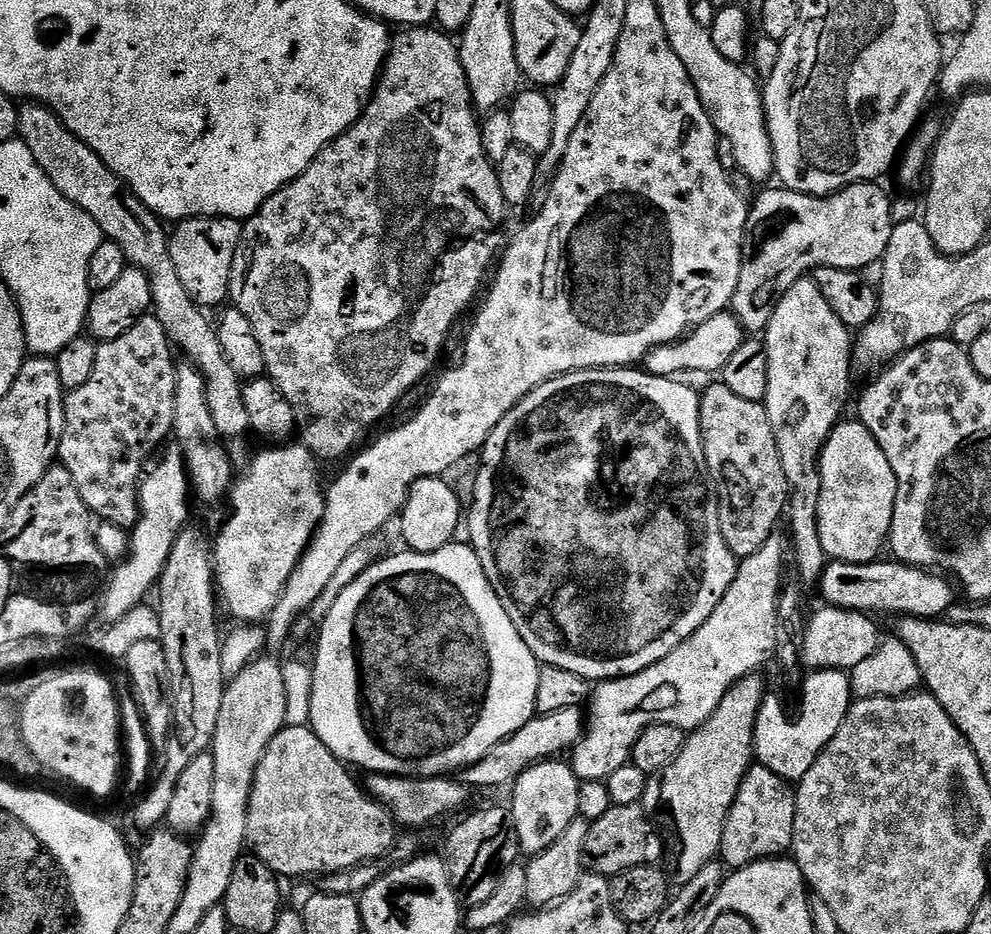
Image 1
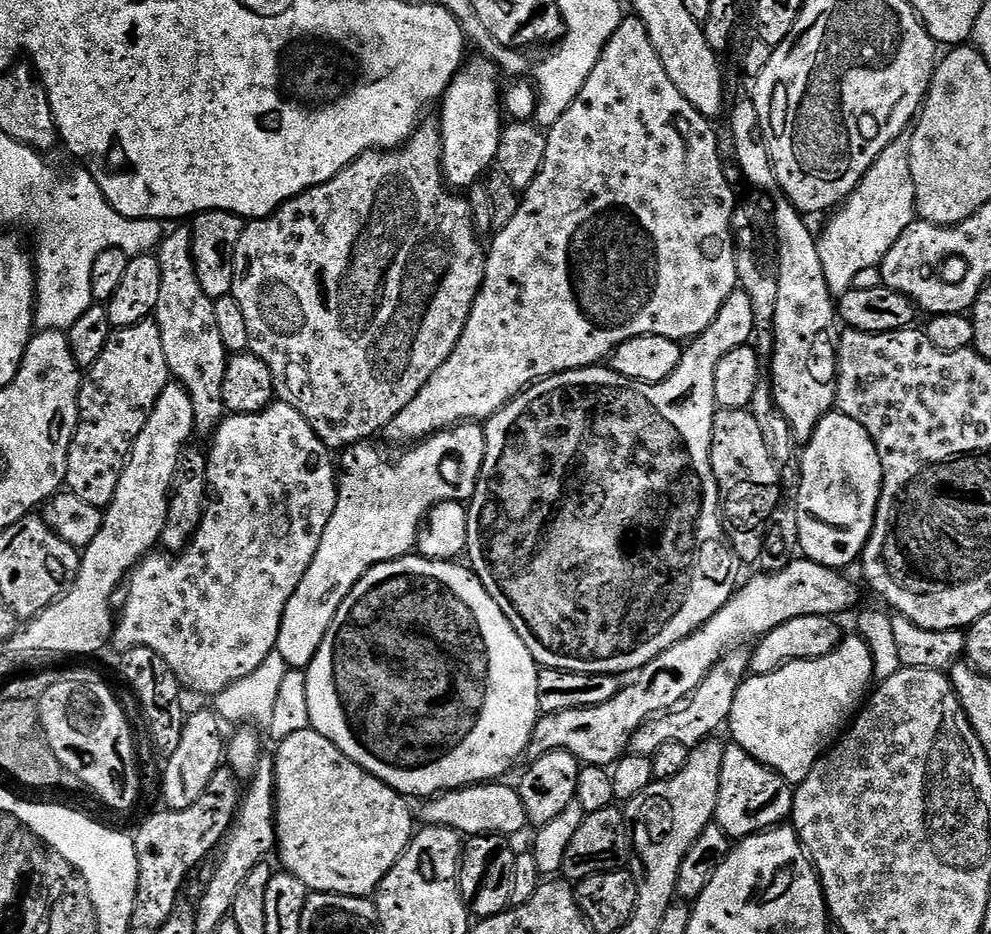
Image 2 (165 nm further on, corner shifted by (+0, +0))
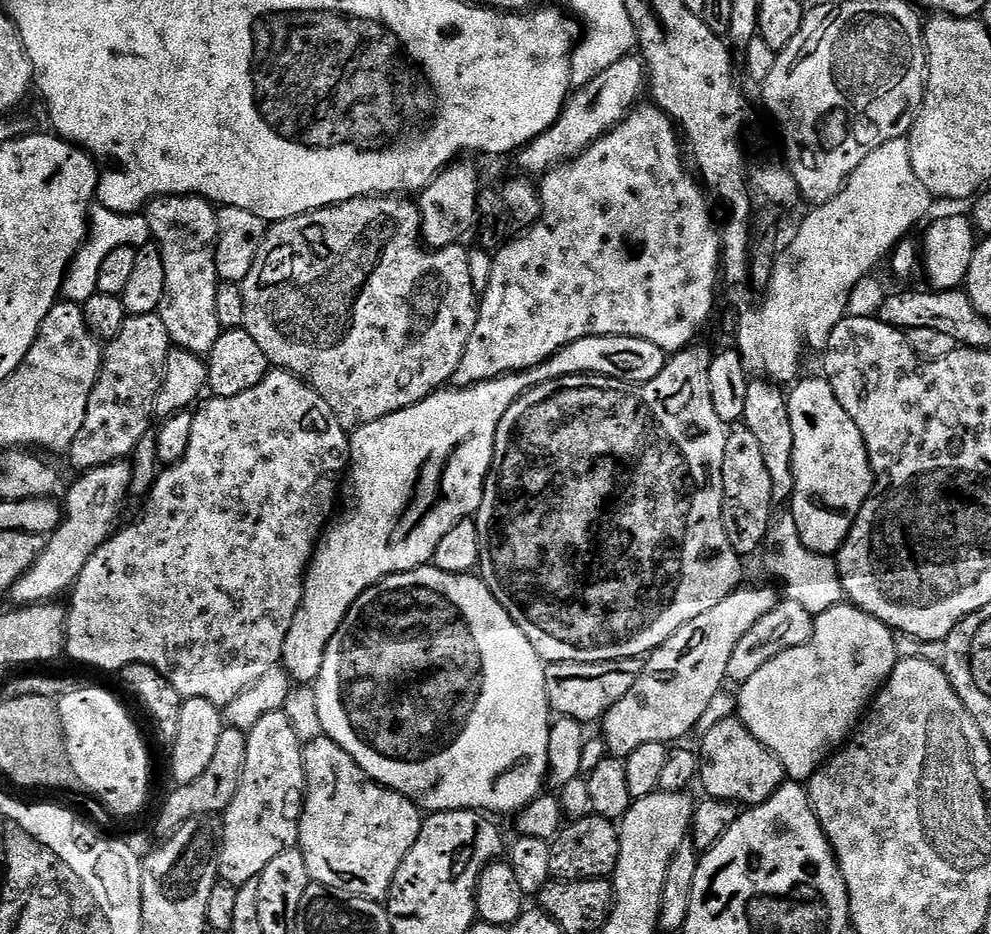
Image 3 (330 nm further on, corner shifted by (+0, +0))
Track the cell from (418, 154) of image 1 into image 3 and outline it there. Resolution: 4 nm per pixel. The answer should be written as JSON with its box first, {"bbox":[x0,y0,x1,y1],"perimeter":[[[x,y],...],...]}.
{"bbox":[242,195,480,430],"perimeter":[[[403,195],[363,196],[329,208],[313,208],[311,212],[289,220],[275,221],[265,231],[258,258],[254,266],[250,266],[250,274],[246,274],[242,285],[246,302],[243,328],[248,331],[250,338],[254,338],[254,342],[258,342],[269,365],[292,372],[305,384],[309,384],[327,402],[330,410],[334,410],[334,414],[348,430],[378,422],[378,418],[386,418],[398,410],[422,402],[434,392],[441,391],[458,370],[458,362],[462,362],[466,354],[466,342],[470,342],[470,334],[474,334],[474,326],[480,317],[478,294],[474,290],[474,282],[470,282],[469,249],[463,243],[435,250],[425,247],[420,234],[419,207],[408,200],[411,199]]]}

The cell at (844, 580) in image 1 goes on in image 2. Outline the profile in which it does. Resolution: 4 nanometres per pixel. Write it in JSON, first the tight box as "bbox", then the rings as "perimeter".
{"bbox":[527,558,856,768],"perimeter":[[[797,558],[782,570],[761,571],[759,575],[748,581],[745,579],[726,606],[722,606],[722,610],[718,610],[718,614],[714,614],[714,618],[707,620],[697,632],[682,638],[682,642],[670,646],[645,668],[639,669],[634,676],[636,684],[621,687],[610,702],[541,715],[528,743],[527,759],[533,761],[561,751],[569,752],[581,765],[593,764],[599,768],[615,765],[629,751],[632,735],[647,720],[683,704],[729,648],[748,642],[744,640],[765,636],[770,630],[782,626],[782,622],[790,622],[790,618],[836,618],[839,612],[848,612],[856,604],[856,588],[844,577],[845,573],[813,560]]]}

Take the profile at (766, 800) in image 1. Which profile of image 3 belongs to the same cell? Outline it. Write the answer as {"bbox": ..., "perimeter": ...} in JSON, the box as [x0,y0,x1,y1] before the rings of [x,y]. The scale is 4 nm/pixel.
{"bbox":[698,715,786,806],"perimeter":[[[735,715],[728,716],[725,720],[716,720],[708,728],[704,741],[698,747],[700,758],[700,774],[698,777],[699,787],[704,787],[703,795],[714,800],[728,800],[737,806],[755,806],[769,800],[783,784],[786,783],[784,767],[778,758]]]}

